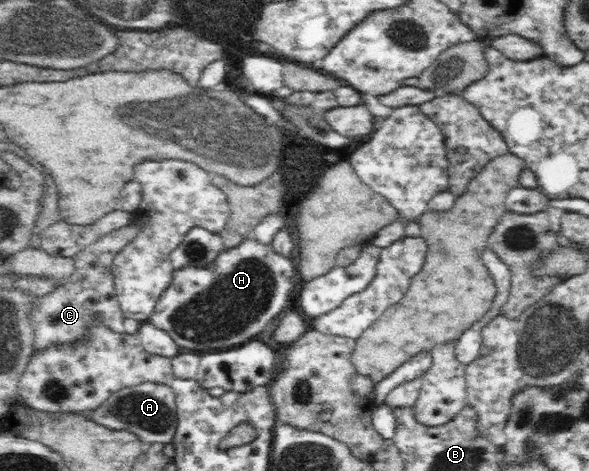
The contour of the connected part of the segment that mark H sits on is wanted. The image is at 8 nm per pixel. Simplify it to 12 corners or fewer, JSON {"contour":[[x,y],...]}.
{"contour":[[252,235],[175,270],[146,321],[182,349],[246,343],[296,267]]}

